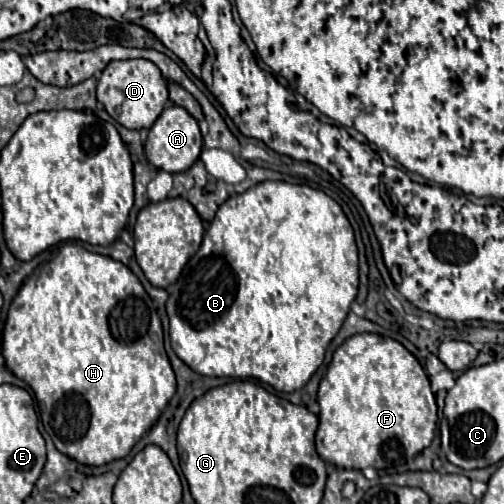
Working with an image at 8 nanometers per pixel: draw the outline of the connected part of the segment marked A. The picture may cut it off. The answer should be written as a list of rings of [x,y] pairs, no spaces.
[[[178,106],[166,108],[158,116],[154,126],[150,128],[150,134],[148,134],[148,140],[144,144],[144,150],[146,150],[148,162],[152,166],[156,166],[158,170],[166,170],[170,174],[188,170],[198,160],[200,150],[202,150],[202,134],[200,134],[198,122],[184,108],[178,108]]]

